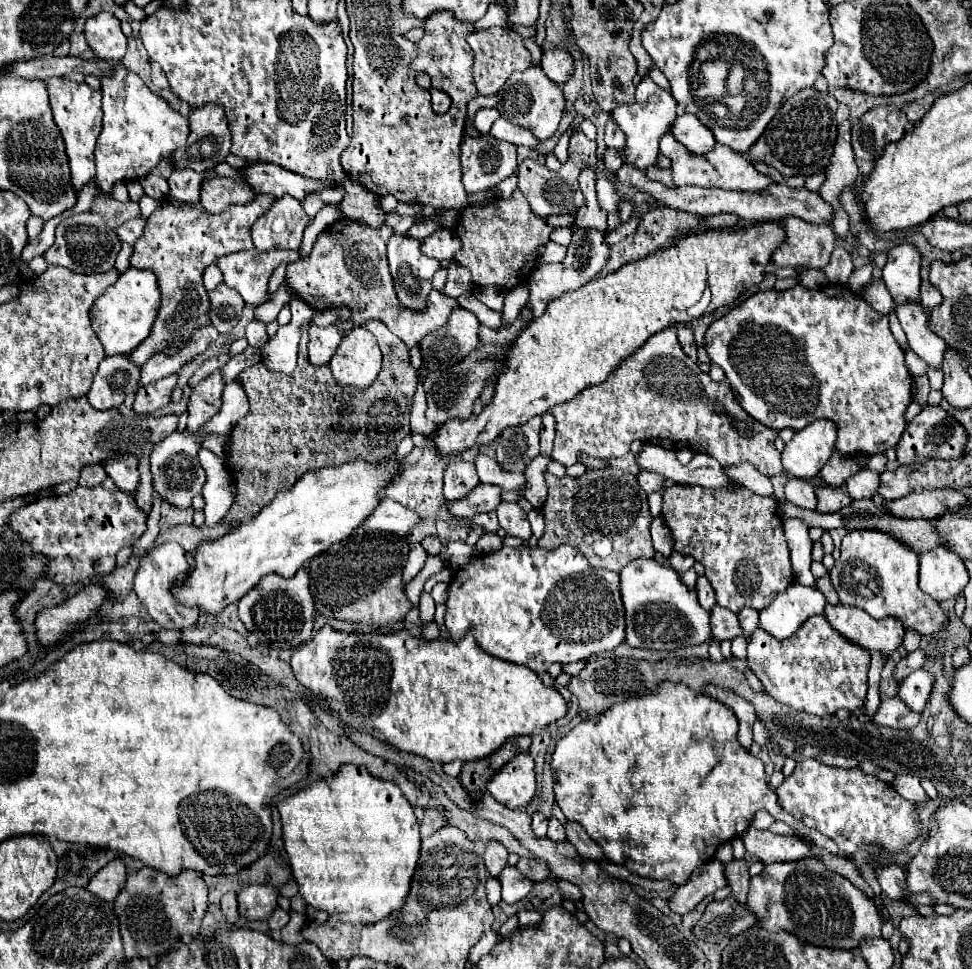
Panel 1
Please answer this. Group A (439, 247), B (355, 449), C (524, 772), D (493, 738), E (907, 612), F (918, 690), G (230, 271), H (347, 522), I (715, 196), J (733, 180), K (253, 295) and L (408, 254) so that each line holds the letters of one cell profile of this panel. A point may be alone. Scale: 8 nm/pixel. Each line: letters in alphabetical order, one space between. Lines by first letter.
A
B
C
D
E
F
G K
H
I
J
L

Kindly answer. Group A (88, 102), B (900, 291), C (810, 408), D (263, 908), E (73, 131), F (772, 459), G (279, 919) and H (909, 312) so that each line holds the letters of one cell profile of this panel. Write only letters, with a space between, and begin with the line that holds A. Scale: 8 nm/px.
A E
B
C
D
F
G
H

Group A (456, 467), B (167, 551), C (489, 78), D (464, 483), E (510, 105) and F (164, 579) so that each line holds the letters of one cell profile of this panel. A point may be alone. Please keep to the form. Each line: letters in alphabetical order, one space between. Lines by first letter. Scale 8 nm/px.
A D
B F
C
E

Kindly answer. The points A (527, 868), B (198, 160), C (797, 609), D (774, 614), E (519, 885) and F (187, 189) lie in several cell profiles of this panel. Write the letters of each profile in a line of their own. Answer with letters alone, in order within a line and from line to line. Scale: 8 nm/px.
A
B
C D
E
F

